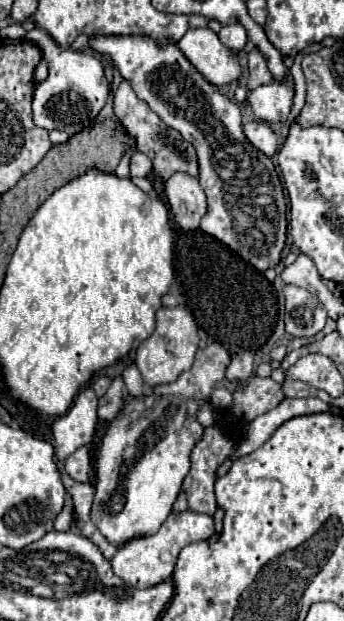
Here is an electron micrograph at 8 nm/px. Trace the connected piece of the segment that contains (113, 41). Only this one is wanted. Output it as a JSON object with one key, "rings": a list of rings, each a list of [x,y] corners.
{"rings":[[[101,36],[101,38],[89,38],[89,44],[95,52],[107,54],[115,68],[121,72],[125,80],[131,82],[135,94],[149,104],[149,108],[159,114],[159,118],[181,132],[181,136],[191,142],[199,156],[199,182],[207,196],[207,214],[201,220],[201,230],[209,236],[221,240],[231,250],[235,250],[243,260],[253,264],[257,270],[275,268],[281,260],[281,250],[285,246],[285,232],[287,232],[287,206],[283,196],[283,186],[279,182],[277,170],[263,152],[259,152],[243,134],[241,128],[241,112],[237,104],[233,104],[229,98],[225,98],[217,86],[207,82],[193,66],[191,62],[181,54],[181,50],[175,44],[159,48],[151,38],[145,36]]]}

